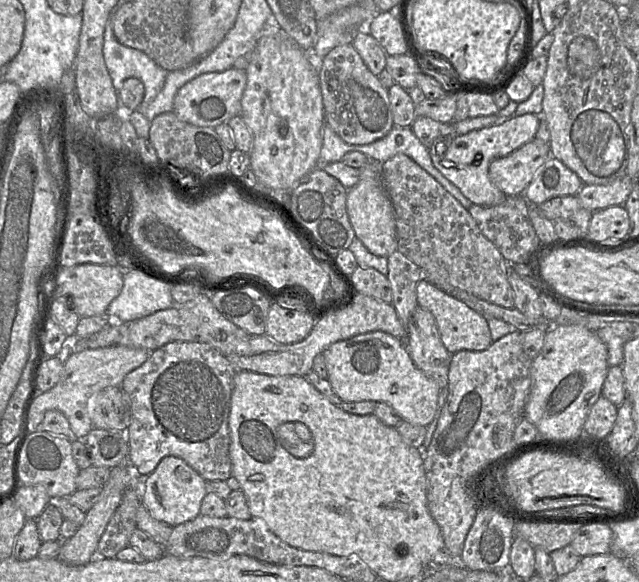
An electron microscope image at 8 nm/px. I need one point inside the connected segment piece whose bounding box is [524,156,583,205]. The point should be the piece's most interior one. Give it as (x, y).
(553, 179)

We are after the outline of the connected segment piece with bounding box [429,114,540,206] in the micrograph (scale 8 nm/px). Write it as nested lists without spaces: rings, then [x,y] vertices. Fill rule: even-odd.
[[[524,114],[513,117],[501,125],[473,130],[463,135],[446,135],[437,138],[429,148],[433,165],[453,183],[473,204],[495,206],[503,203],[506,195],[489,179],[488,167],[494,159],[507,156],[535,139],[540,116]]]

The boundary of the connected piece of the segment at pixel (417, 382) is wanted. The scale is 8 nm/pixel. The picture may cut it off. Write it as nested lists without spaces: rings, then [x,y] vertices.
[[[373,331],[337,341],[322,352],[328,381],[343,402],[373,401],[389,404],[403,421],[427,426],[437,410],[440,387],[413,363],[403,341]]]

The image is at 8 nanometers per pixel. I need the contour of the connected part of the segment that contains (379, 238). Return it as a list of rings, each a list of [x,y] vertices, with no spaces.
[[[370,161],[358,169],[358,182],[347,189],[346,209],[356,238],[373,255],[388,257],[397,250],[396,219],[393,204],[382,184],[380,164]]]

